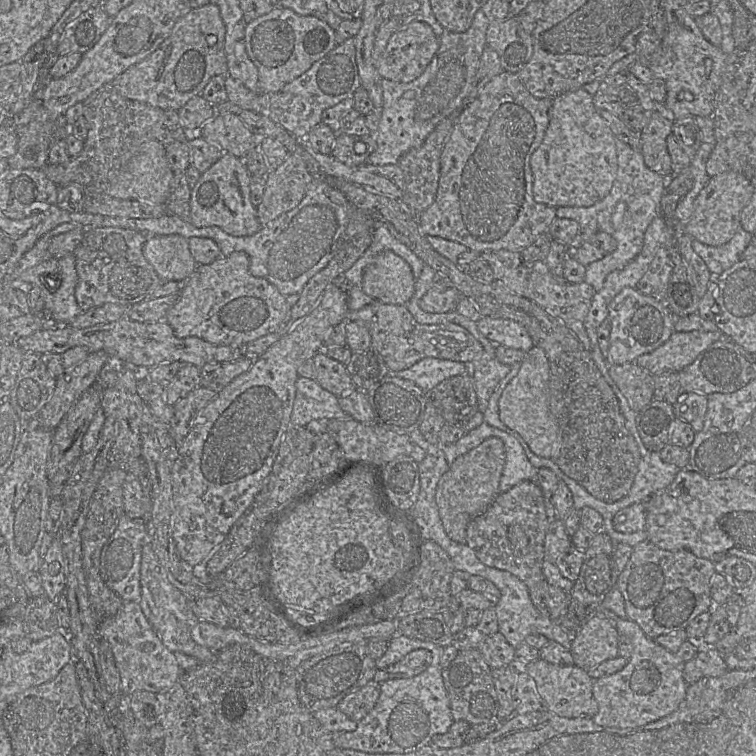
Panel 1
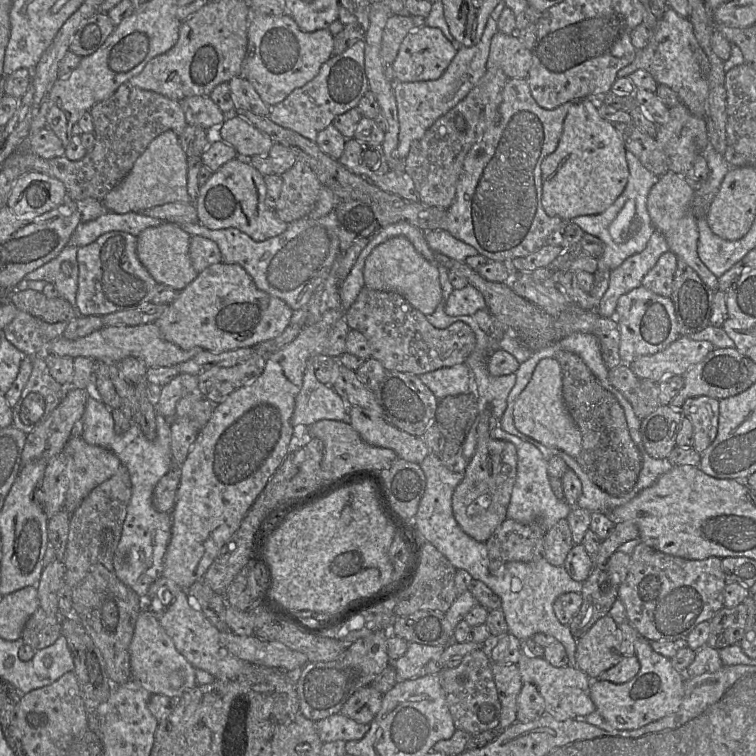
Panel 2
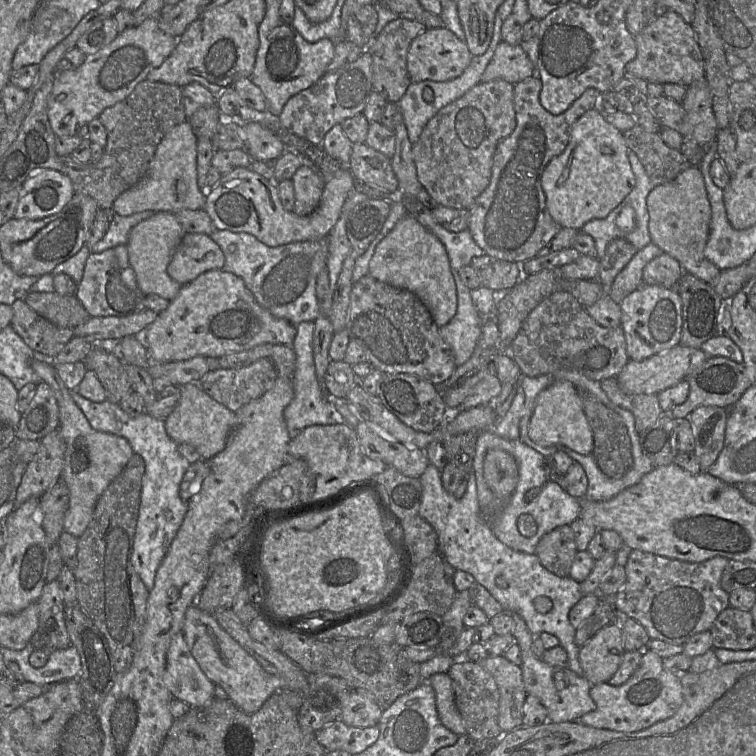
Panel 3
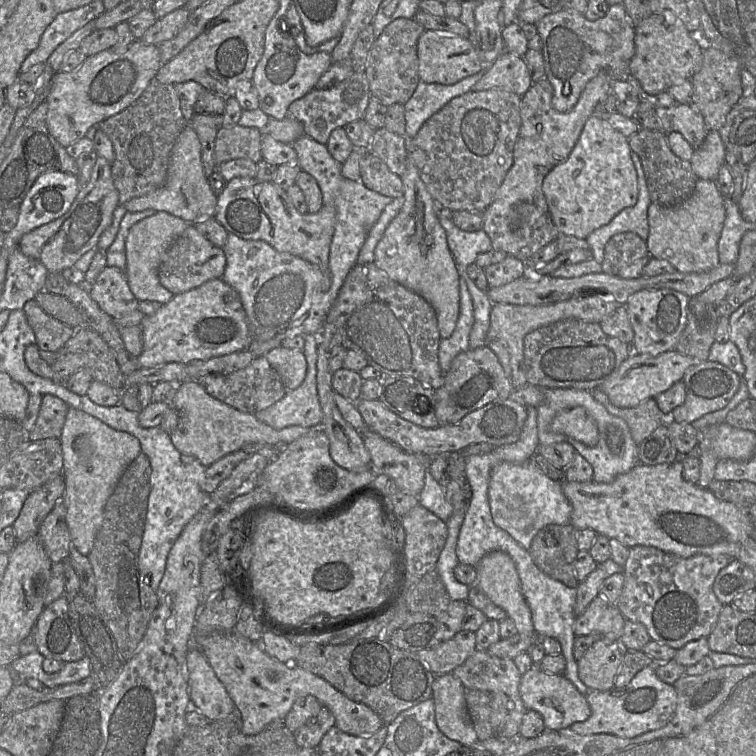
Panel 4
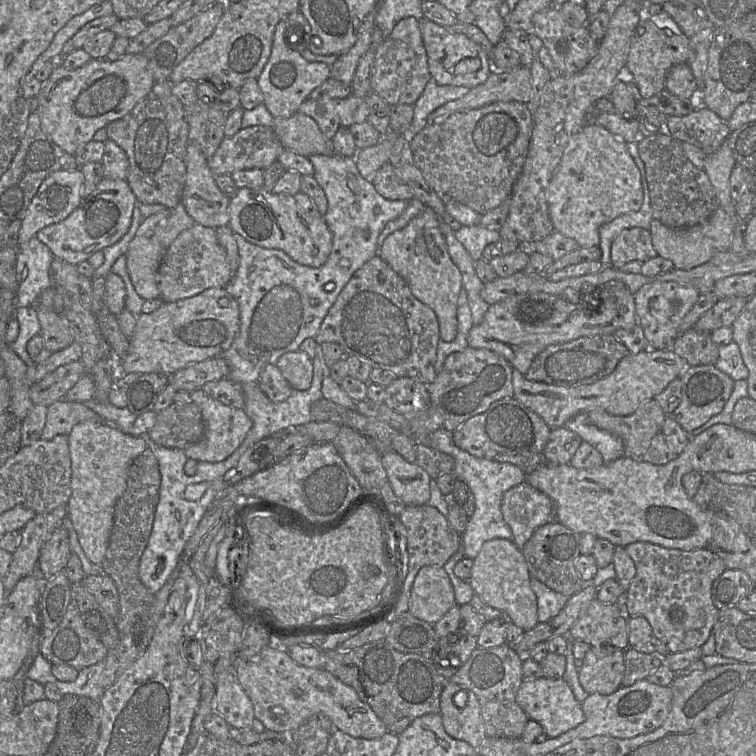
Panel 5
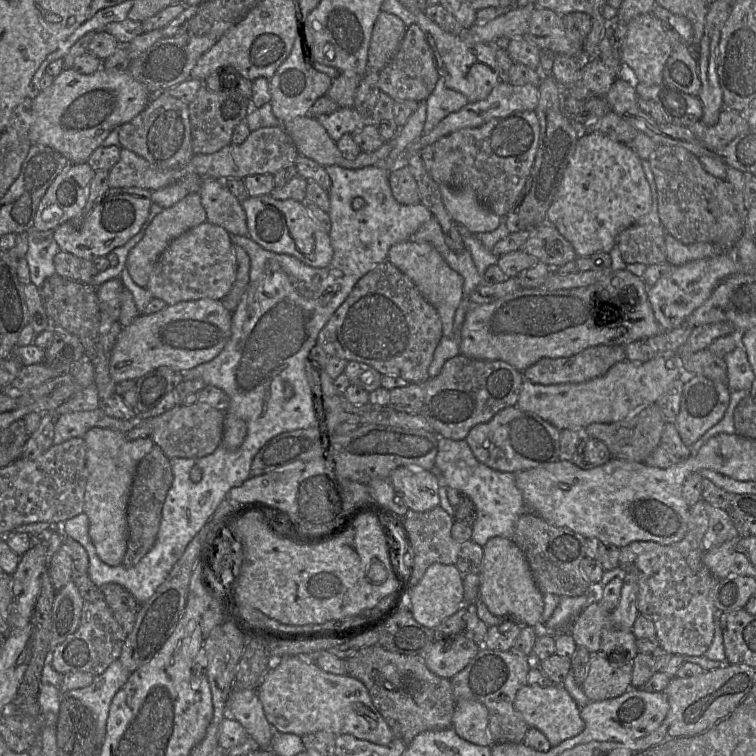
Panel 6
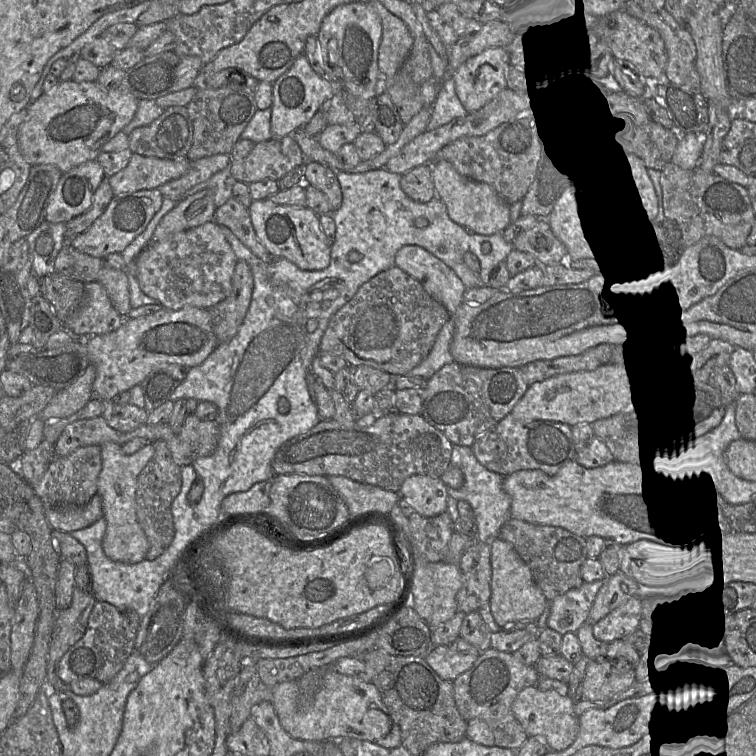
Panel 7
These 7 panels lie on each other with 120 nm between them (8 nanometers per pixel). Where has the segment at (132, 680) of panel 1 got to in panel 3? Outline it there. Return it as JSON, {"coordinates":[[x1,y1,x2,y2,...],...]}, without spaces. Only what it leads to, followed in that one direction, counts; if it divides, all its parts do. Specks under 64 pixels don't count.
{"coordinates":[[181,632,172,637,167,650,163,682,175,699,190,707,202,707,216,697,215,684,200,668]]}

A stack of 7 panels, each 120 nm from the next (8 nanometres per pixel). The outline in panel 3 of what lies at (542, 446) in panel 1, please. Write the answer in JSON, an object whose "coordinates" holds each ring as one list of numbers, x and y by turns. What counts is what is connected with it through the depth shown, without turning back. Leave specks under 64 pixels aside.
{"coordinates":[[554,380,537,395,528,434,531,440,541,446,564,445,582,455,592,454,593,432,583,410,582,400,570,381]]}

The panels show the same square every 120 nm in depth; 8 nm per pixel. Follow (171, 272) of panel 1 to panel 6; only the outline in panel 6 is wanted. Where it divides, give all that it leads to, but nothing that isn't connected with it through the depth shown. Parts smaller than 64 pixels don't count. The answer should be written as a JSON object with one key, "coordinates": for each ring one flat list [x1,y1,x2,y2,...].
{"coordinates":[[189,193,182,200,157,214,148,226,143,238,130,250,126,268,132,280,138,286,147,288,150,273,163,251,184,232,206,222,206,212,201,203,199,193]]}

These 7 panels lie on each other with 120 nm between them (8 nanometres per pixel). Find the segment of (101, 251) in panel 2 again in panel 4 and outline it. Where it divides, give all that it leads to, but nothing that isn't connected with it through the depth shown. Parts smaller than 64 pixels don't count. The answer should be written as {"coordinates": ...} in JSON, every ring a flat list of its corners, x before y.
{"coordinates":[[106,266,89,294,100,309,112,318,119,318,127,313,138,310,139,301,131,292,125,271,117,267]]}

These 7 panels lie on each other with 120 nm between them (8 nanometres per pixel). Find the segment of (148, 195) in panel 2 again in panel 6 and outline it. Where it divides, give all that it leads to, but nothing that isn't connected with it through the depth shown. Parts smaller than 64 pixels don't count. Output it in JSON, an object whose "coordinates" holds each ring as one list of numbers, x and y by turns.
{"coordinates":[[202,178,198,193,206,212,206,222,222,227,230,235,248,236,245,211,241,203,224,187,222,180]]}

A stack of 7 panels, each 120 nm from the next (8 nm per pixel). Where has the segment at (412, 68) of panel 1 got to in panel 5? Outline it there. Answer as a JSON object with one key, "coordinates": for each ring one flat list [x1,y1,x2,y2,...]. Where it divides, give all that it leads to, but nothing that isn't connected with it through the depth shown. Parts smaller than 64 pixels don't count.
{"coordinates":[[425,18,420,20,420,30,428,57,429,72,437,84,472,89,484,83,494,70,487,53,466,36,451,32]]}

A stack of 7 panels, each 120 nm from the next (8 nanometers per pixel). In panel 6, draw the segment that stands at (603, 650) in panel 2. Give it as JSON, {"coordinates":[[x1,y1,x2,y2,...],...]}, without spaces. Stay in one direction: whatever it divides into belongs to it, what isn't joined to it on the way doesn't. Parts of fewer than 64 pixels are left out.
{"coordinates":[[621,651,615,656,603,652,590,653,588,671,581,685,590,701,615,698,632,688,632,661,624,656]]}

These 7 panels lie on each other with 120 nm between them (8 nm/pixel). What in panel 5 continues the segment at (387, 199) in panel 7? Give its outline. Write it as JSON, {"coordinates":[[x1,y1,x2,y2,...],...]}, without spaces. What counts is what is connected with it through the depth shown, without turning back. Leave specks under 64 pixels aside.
{"coordinates":[[312,155,307,157,313,165,313,178,322,188,328,202,323,215,332,233,332,250,328,257,335,278,324,289,335,290,339,295,353,274,367,261,378,255,378,237,385,225,398,218,406,209,408,201,387,200,377,193,373,184,359,173,354,157,340,155]]}

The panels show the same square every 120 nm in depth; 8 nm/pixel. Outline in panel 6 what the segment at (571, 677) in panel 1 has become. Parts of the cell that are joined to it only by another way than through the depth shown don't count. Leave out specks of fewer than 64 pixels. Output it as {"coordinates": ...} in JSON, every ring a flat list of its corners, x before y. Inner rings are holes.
{"coordinates":[[492,537,483,546,480,566,480,599,489,611,499,617,514,618,522,626,539,628,544,610,543,595,538,589,529,563,512,538],[526,684,517,691,514,707,522,714,530,727,540,730,545,735,551,746,556,746,575,737,584,730,584,720,580,715,581,708,563,685,537,686]]}

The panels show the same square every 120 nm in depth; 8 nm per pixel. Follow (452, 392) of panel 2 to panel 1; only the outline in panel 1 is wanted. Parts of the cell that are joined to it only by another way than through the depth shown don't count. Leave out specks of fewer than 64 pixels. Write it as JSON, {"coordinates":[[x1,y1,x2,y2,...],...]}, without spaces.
{"coordinates":[[433,357,423,358,408,369,390,374,412,381,429,394,439,383,453,376,470,373,469,364]]}

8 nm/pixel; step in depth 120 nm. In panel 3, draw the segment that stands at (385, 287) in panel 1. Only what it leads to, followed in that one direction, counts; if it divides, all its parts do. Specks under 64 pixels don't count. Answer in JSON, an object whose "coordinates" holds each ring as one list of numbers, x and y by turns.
{"coordinates":[[406,215,376,246,368,274,374,279,414,293,428,308,436,325,449,323,457,312,457,290,443,243,419,221]]}

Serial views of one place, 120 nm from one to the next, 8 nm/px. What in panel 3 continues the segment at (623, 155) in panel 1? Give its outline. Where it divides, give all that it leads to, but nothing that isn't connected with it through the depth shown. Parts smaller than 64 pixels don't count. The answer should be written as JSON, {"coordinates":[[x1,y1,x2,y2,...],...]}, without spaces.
{"coordinates":[[630,150,628,157,636,180,633,190,614,210,609,213,606,218,591,220,581,228,582,232,590,235,594,239,596,244,595,257,598,260,604,257,608,244,617,238,627,240,637,250,641,250,651,243,647,196,655,186,651,183,637,155]]}

